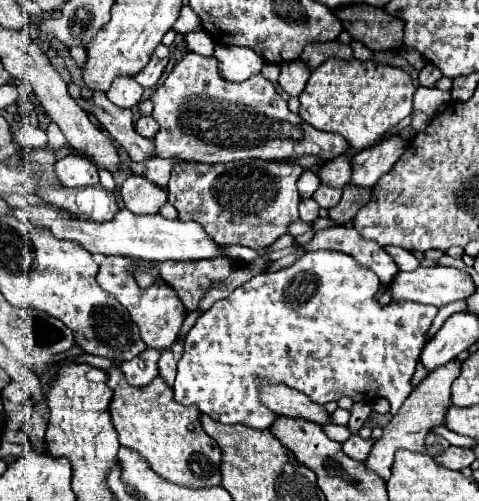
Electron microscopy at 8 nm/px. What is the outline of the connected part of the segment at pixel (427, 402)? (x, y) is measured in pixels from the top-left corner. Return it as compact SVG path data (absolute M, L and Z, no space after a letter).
M454 359L446 367L440 367L434 373L430 373L418 387L414 387L410 397L400 407L398 415L394 415L390 425L384 429L382 439L378 439L374 443L374 449L370 451L370 457L366 459L366 467L368 469L374 469L378 475L388 479L392 463L394 463L394 453L398 449L408 449L408 451L414 451L414 453L424 453L424 449L426 449L424 447L426 435L432 433L432 429L436 425L444 425L442 421L444 421L446 411L450 407L450 385L460 375L460 367L462 367L462 363Z

